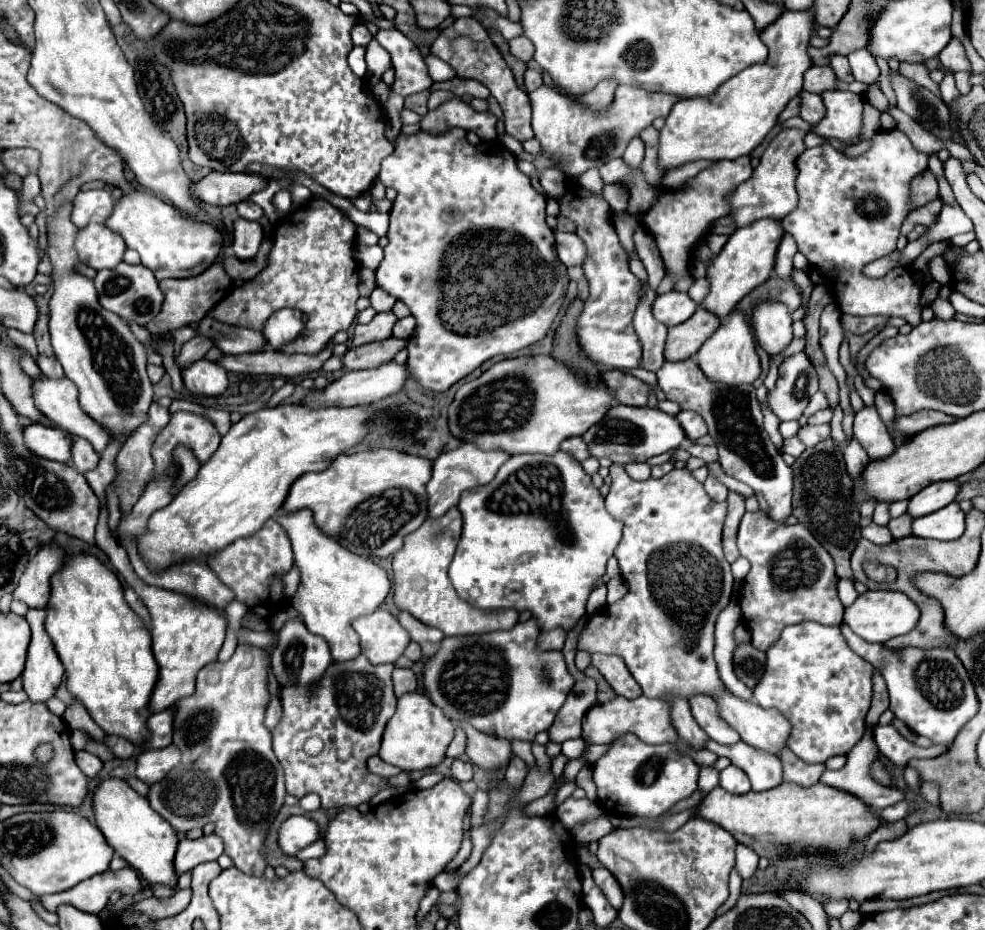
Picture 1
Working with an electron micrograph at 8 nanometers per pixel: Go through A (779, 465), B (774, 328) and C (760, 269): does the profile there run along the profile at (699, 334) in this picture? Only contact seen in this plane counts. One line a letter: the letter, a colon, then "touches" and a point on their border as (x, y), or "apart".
A: touches (679, 360)
B: apart
C: touches (710, 312)

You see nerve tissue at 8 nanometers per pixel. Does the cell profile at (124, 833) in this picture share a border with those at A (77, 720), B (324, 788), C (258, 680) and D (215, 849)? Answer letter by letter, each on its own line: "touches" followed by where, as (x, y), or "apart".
A: apart
B: apart
C: touches (160, 814)
D: touches (174, 860)

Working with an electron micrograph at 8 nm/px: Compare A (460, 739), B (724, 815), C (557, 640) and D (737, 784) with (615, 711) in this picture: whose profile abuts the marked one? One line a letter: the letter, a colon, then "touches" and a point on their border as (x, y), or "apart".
A: apart
B: apart
C: apart
D: apart

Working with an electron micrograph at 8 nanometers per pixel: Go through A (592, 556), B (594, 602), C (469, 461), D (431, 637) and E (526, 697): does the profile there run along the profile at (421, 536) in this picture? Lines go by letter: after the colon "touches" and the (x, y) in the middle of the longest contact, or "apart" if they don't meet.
A: touches (452, 582)
B: apart
C: touches (441, 516)
D: touches (421, 620)
E: touches (481, 633)

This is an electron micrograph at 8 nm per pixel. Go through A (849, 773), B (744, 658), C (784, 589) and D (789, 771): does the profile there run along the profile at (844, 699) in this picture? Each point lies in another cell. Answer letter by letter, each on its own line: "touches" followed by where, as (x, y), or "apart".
A: touches (857, 742)
B: touches (764, 671)
C: touches (801, 622)
D: touches (803, 760)

